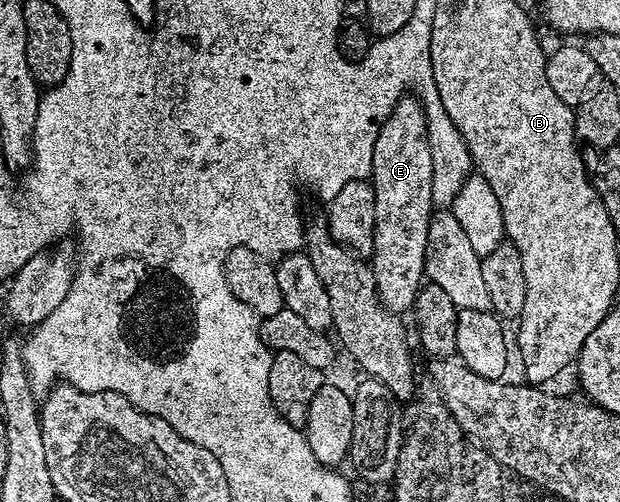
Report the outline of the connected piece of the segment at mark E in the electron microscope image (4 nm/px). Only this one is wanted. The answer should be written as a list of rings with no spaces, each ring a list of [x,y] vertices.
[[[412,94],[402,96],[401,100],[391,110],[391,114],[387,118],[387,122],[383,122],[383,126],[379,130],[379,134],[375,138],[375,150],[373,151],[373,170],[371,173],[371,183],[373,193],[375,194],[375,230],[373,231],[373,254],[371,257],[371,267],[375,274],[375,282],[377,283],[377,297],[381,299],[384,308],[388,308],[394,314],[402,314],[401,312],[409,312],[413,307],[413,303],[417,301],[417,292],[421,289],[423,277],[425,276],[425,247],[429,241],[429,221],[431,213],[434,211],[433,202],[433,150],[429,146],[429,122],[425,119],[425,106]]]

